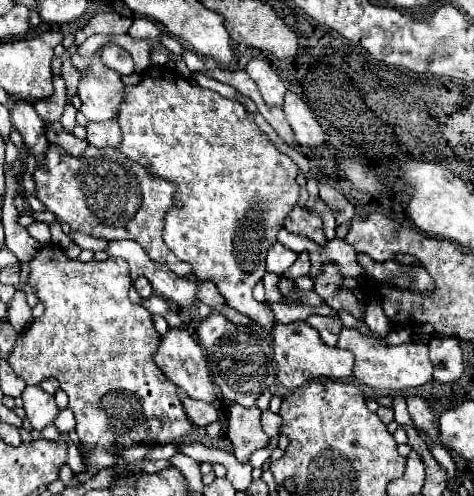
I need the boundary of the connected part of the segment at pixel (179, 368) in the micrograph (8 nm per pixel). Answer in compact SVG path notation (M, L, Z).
M169 328L161 336L161 344L157 348L157 354L153 354L153 360L173 384L177 384L179 388L183 388L187 392L189 398L201 400L201 402L217 400L217 390L211 380L211 374L207 370L203 348L199 346L199 342L191 336L191 332L187 328Z

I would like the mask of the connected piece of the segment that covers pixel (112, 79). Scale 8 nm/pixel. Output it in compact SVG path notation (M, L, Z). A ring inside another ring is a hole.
M95 52L91 58L73 54L71 64L81 72L77 92L83 116L89 122L115 118L125 98L125 84L121 82L121 76L101 62L101 52Z

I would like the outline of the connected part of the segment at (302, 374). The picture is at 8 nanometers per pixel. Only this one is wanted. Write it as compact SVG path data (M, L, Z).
M291 322L291 324L275 324L273 326L273 356L277 362L277 376L285 388L299 388L313 378L347 378L353 372L353 354L341 348L325 346L319 332L307 322Z

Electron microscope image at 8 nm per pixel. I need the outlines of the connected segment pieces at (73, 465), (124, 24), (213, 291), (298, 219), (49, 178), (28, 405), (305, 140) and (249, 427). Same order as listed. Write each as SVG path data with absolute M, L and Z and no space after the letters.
M61 434L63 436L63 440L65 440L65 444L67 444L67 448L69 448L69 460L67 460L67 464L69 464L69 468L73 470L73 472L85 472L85 462L81 460L81 454L79 454L79 450L77 450L77 446L71 442L71 438L69 438L69 434Z
M101 12L101 14L95 14L87 22L87 26L81 28L75 34L75 44L81 46L93 34L127 34L127 30L129 30L131 24L133 24L131 18L121 16L117 12Z
M197 280L199 284L199 300L207 306L211 306L215 312L221 312L223 316L227 316L233 324L245 324L245 326L251 326L253 320L249 320L249 316L241 316L239 312L235 312L233 308L229 308L229 304L225 304L225 298L217 292L217 286L215 284L209 284L209 282L201 282Z
M295 206L291 210L291 214L285 218L285 228L293 234L307 236L309 240L313 240L319 246L327 244L327 238L323 234L323 220L315 212L309 212L307 208Z
M51 144L49 152L45 152L45 160L37 160L33 182L37 200L45 210L53 212L61 224L69 224L71 230L103 240L135 240L153 262L167 264L179 278L191 276L189 264L169 252L161 238L165 214L173 206L177 186L149 174L141 164L125 158L117 148L95 148L89 144L77 158Z
M27 386L23 392L23 408L27 414L27 420L35 430L43 430L45 426L53 424L59 408L55 404L55 398L47 392L43 392L39 386Z
M285 96L283 102L283 112L287 122L293 128L295 140L301 146L309 146L309 148L317 148L319 144L323 144L325 134L319 126L319 122L313 118L309 106L301 100L295 100L295 96Z
M239 404L229 406L229 416L227 416L227 436L233 442L235 448L235 458L243 464L249 462L249 456L265 448L269 444L269 436L261 430L259 422L261 410L257 406L243 408Z

